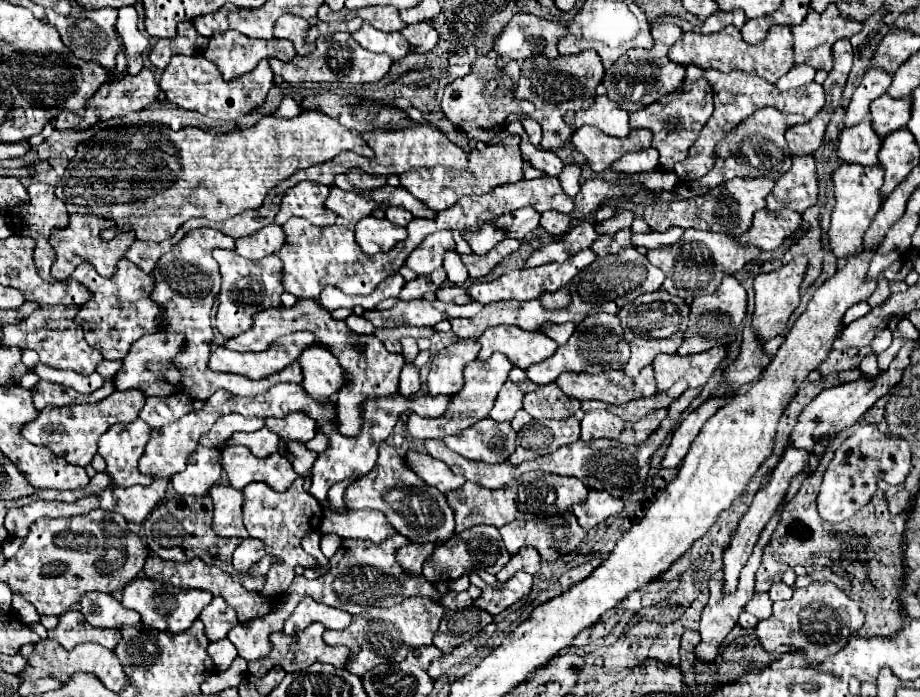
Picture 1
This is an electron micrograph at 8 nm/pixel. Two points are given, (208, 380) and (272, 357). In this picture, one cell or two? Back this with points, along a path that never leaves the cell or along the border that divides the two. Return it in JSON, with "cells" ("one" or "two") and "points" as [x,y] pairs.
{"cells":"two","points":[[212,348],[208,361],[211,370],[241,375],[251,380],[266,379],[267,376],[275,375],[275,372],[283,371],[283,368],[297,361]]}

